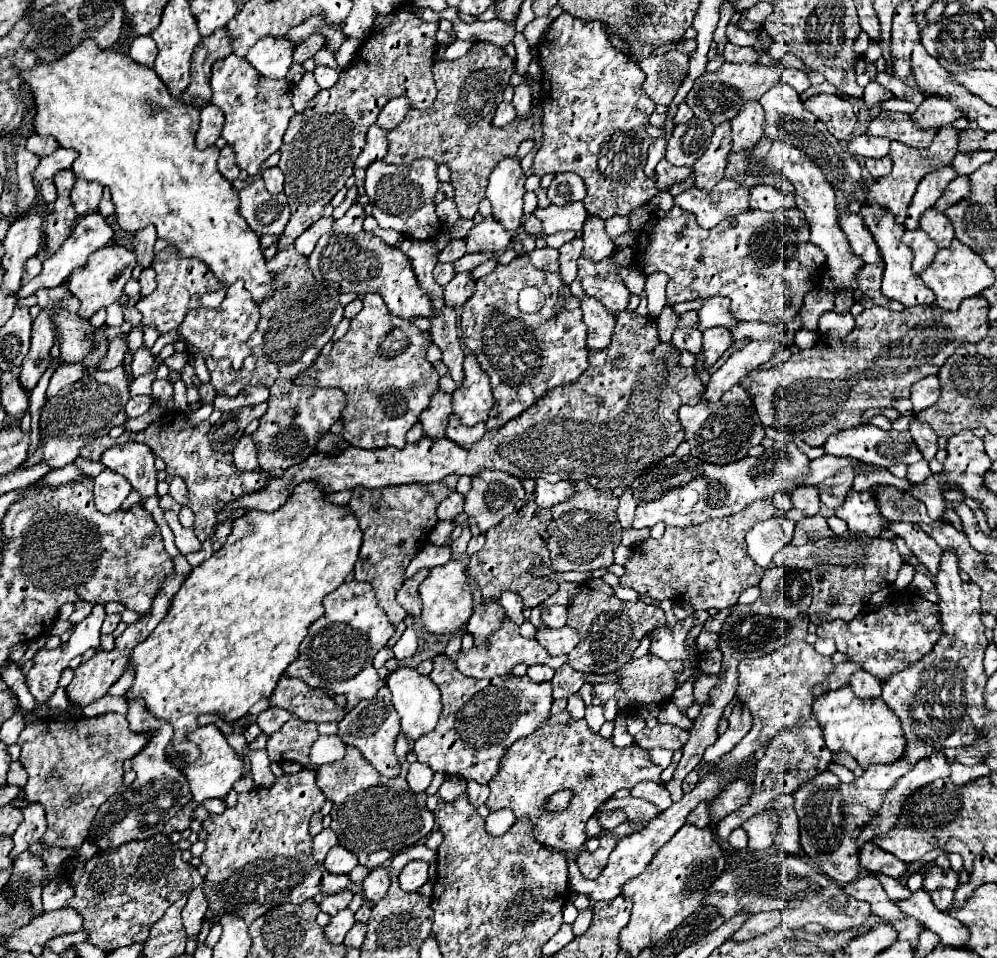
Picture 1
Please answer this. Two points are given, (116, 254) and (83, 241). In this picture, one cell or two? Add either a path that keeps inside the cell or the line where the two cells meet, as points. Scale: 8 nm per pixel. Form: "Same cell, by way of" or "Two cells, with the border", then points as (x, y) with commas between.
Two cells, with the border (66, 284), (72, 271), (75, 271), (78, 267), (85, 267), (92, 253), (107, 247), (112, 242)

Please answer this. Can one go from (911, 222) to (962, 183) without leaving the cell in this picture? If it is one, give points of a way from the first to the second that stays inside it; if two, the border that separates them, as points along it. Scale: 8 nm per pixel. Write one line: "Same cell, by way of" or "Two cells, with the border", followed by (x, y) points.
Two cells, with the border (933, 208), (933, 206), (936, 204), (936, 201), (942, 196), (944, 189), (957, 176)

